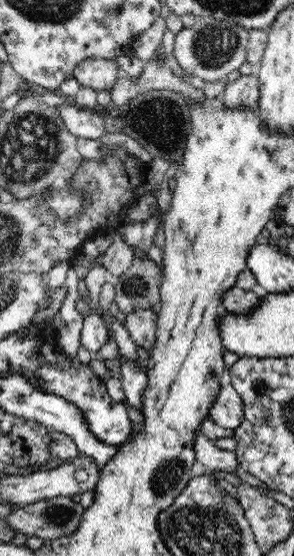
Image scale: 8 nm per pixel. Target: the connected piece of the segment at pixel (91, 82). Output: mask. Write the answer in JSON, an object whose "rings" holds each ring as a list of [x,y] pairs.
{"rings":[[[85,59],[73,69],[73,77],[95,91],[111,91],[123,73],[115,60]]]}

